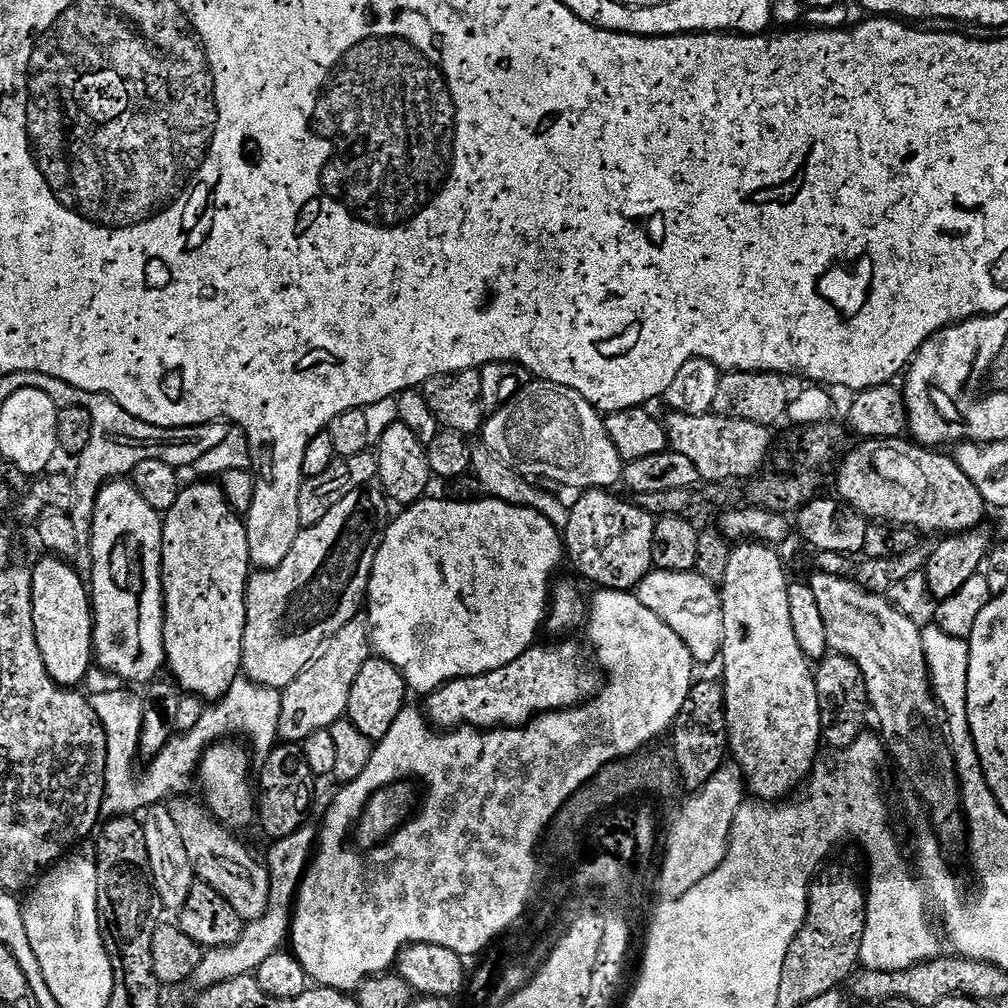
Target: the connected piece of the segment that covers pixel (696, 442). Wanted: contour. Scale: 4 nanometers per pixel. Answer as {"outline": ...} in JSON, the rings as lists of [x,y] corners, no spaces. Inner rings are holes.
{"outline":[[[723,414],[669,416],[666,427],[671,451],[681,452],[690,458],[703,481],[741,482],[747,476],[763,470],[768,460],[768,451],[772,448],[773,429],[769,425],[742,422]]]}

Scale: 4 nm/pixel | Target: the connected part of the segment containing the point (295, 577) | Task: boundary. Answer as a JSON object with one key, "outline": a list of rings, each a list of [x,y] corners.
{"outline":[[[372,491],[346,494],[346,498],[342,498],[342,502],[331,508],[316,525],[301,530],[290,554],[282,558],[280,565],[249,575],[242,672],[253,684],[277,690],[288,688],[302,674],[302,670],[316,661],[325,644],[361,615],[368,599],[374,558],[386,538],[390,523],[388,497],[383,491]]]}

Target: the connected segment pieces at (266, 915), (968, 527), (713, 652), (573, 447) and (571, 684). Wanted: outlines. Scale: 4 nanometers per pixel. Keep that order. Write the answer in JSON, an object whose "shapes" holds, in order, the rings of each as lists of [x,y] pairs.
{"shapes":[[[[305,826],[271,845],[272,849],[268,852],[268,860],[266,859],[270,882],[268,909],[264,911],[262,918],[245,923],[244,933],[240,935],[238,942],[228,944],[225,948],[210,948],[205,951],[202,962],[198,970],[194,970],[191,979],[193,985],[197,984],[197,989],[214,988],[227,980],[253,975],[258,966],[262,966],[262,962],[270,958],[270,954],[285,947],[292,928],[292,914],[296,910],[296,896],[300,892],[300,884],[310,867],[317,844],[317,829]]],[[[908,438],[895,440],[861,439],[856,449],[849,451],[839,461],[834,473],[835,495],[851,508],[856,508],[869,522],[883,522],[898,528],[915,528],[917,533],[940,532],[939,534],[959,534],[979,528],[985,522],[984,515],[990,507],[983,500],[977,486],[962,472],[951,455],[943,456],[943,451],[913,442]]],[[[653,570],[635,589],[635,596],[646,606],[654,610],[684,645],[690,650],[697,665],[712,664],[721,659],[724,646],[724,611],[717,585],[711,584],[699,572],[661,572]]],[[[534,378],[501,408],[504,409],[493,420],[492,417],[485,419],[482,444],[519,473],[538,477],[556,476],[556,479],[567,481],[571,490],[612,490],[615,489],[615,484],[621,483],[626,461],[620,448],[612,439],[605,417],[594,405],[586,402],[586,398],[578,394],[578,390]]],[[[548,642],[539,646],[527,648],[514,662],[502,666],[484,676],[467,676],[461,680],[452,680],[444,684],[437,692],[427,697],[426,715],[433,725],[442,730],[451,730],[461,726],[491,730],[493,728],[519,728],[535,720],[538,714],[558,712],[562,708],[575,708],[585,698],[591,697],[592,676],[584,665],[584,656],[576,644],[570,642]]]]}

